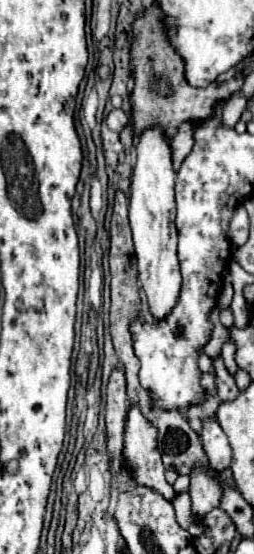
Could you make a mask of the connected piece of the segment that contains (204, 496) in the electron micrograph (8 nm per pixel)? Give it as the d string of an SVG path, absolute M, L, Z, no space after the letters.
M193 468L191 474L191 512L197 520L205 518L205 514L219 506L221 502L221 488L215 480L211 480L205 470Z

